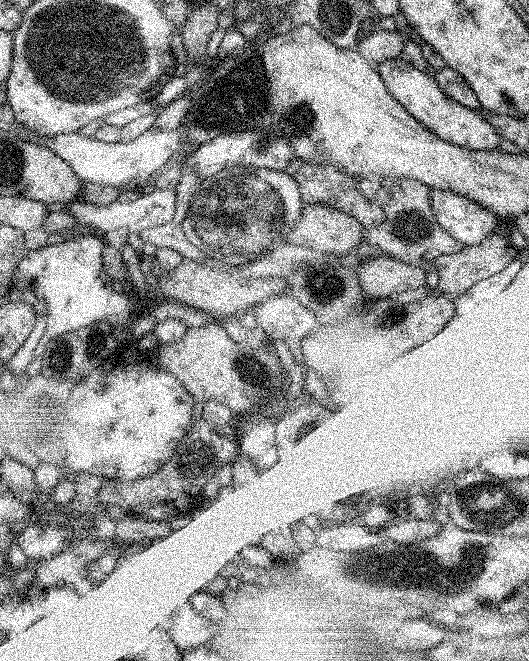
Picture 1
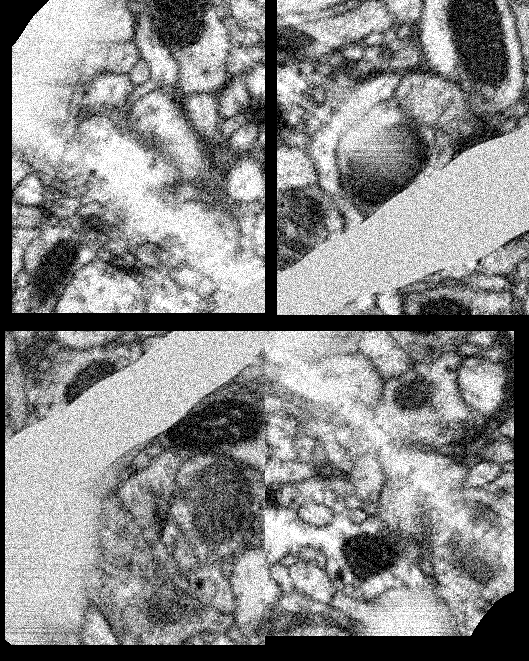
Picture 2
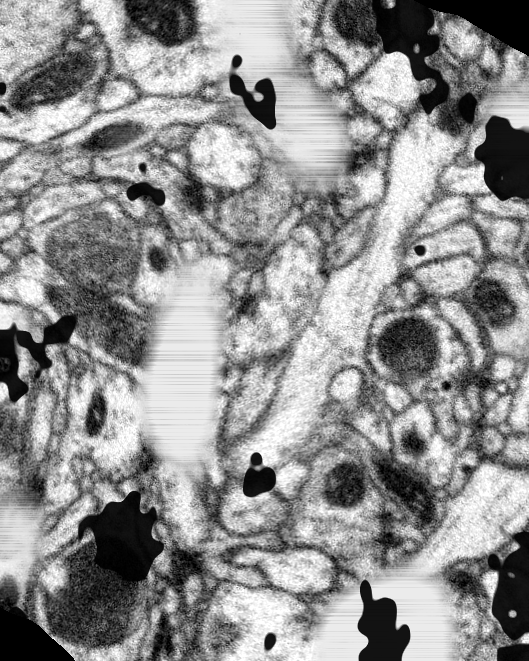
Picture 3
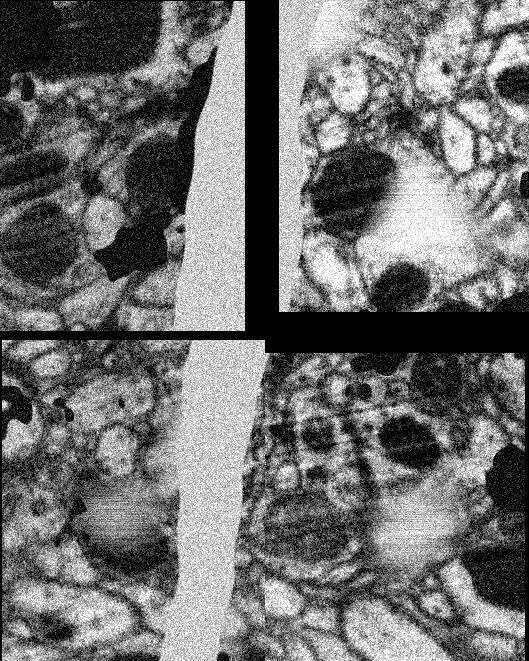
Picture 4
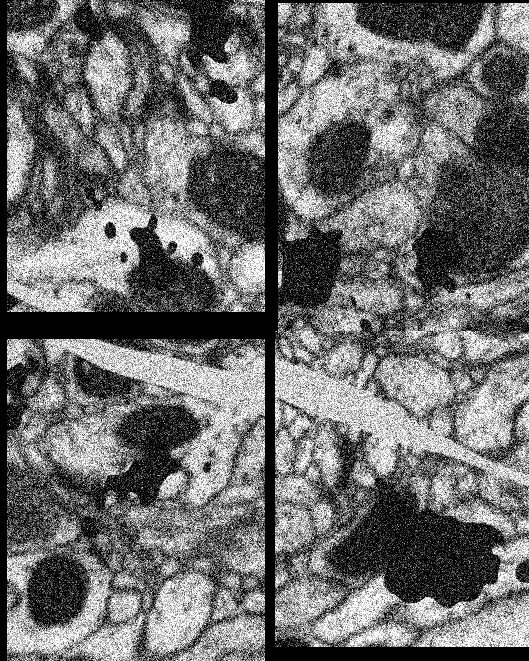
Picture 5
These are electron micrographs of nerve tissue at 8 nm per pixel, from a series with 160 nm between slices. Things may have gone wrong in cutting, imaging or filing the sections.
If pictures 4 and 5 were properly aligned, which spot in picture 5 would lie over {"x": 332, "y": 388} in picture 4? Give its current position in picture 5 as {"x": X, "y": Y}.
{"x": 242, "y": 362}

